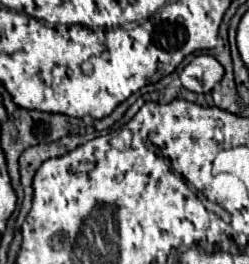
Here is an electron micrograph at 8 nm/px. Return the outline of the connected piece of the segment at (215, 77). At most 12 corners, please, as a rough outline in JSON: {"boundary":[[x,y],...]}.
{"boundary":[[209,54],[181,72],[183,88],[211,92],[225,68]]}

